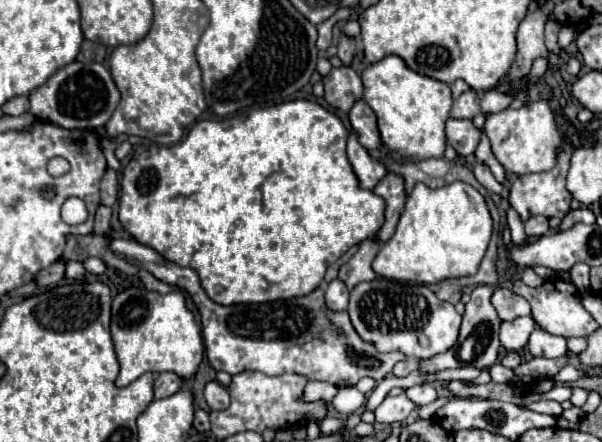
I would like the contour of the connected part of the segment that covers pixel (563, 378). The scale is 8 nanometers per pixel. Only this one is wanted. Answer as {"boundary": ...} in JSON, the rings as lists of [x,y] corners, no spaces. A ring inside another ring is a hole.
{"boundary":[[[569,364],[563,367],[557,373],[557,376],[553,377],[553,380],[560,383],[573,382],[577,380],[577,378],[581,378],[581,376],[585,376],[585,372],[583,372],[583,370],[579,370],[579,372],[577,372],[577,368],[573,368],[573,366]],[[573,372],[575,372],[575,374],[573,374]]]}

